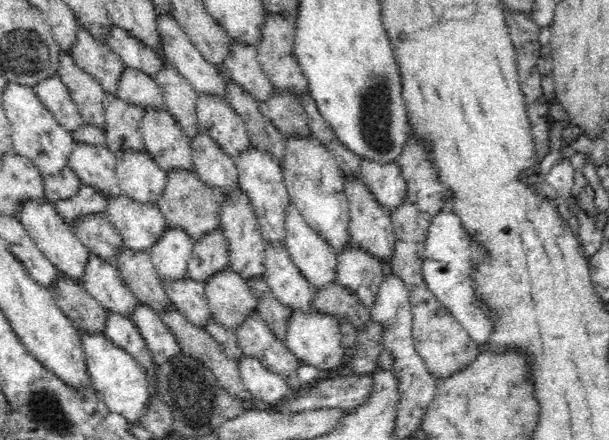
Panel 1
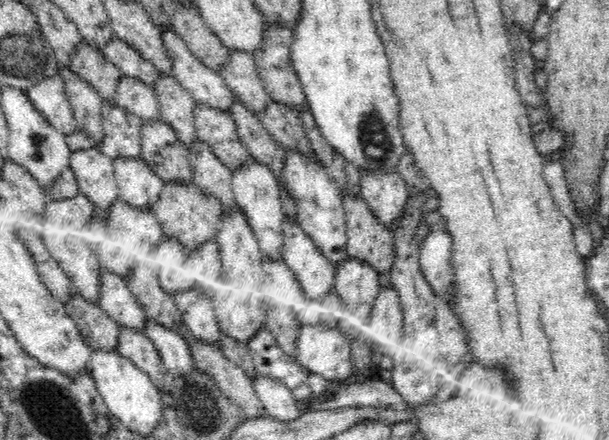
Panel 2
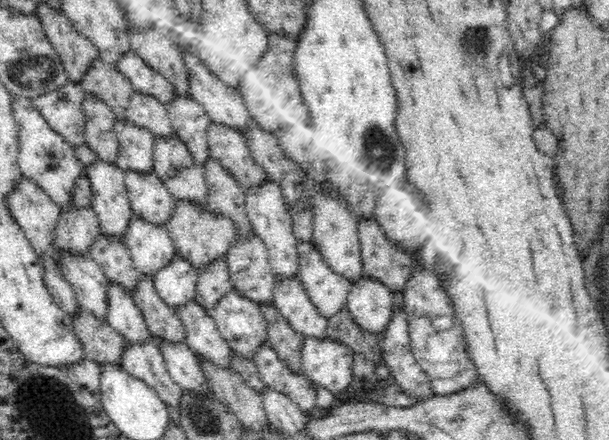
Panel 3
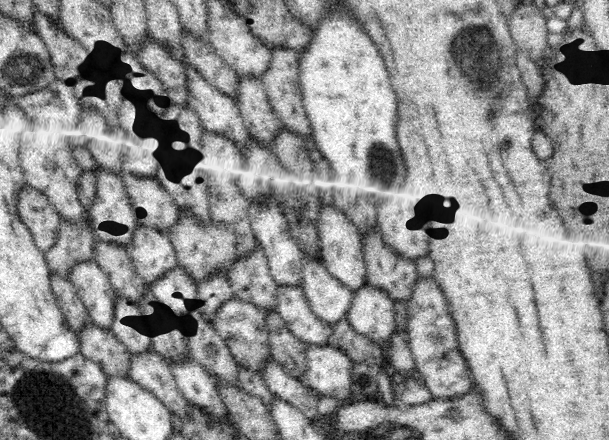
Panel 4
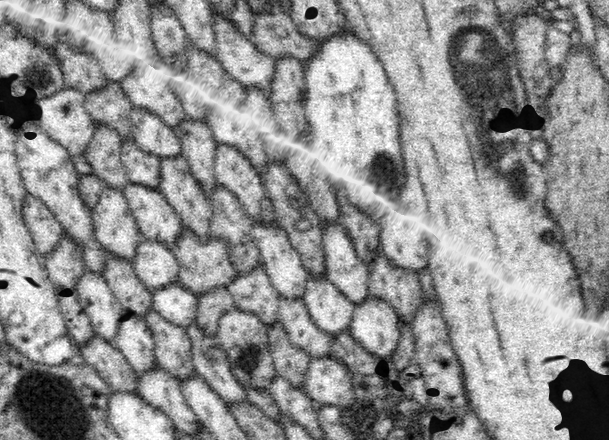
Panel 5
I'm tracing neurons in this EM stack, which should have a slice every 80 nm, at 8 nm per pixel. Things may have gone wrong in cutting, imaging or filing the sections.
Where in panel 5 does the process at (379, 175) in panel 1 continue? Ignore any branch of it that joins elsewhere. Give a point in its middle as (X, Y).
(403, 238)

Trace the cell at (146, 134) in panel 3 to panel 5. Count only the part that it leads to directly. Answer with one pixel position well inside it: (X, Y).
(143, 169)

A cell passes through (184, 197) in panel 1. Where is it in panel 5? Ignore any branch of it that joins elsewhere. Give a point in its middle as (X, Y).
(206, 265)

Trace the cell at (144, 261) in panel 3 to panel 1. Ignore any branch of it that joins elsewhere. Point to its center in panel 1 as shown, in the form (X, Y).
(141, 225)

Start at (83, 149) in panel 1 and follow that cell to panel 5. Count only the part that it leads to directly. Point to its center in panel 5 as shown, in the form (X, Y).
(114, 226)

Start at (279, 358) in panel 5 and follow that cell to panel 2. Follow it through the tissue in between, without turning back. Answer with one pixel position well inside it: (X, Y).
(284, 327)

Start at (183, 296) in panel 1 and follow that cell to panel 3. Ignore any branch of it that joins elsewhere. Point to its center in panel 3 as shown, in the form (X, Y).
(201, 336)

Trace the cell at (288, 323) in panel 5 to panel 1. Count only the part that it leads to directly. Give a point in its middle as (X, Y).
(288, 285)

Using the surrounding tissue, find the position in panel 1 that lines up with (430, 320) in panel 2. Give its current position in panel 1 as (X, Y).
(435, 322)

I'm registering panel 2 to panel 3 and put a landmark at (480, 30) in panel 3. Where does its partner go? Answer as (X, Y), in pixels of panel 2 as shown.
(480, 32)

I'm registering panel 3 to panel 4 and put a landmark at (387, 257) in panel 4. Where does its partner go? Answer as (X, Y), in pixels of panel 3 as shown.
(387, 260)

